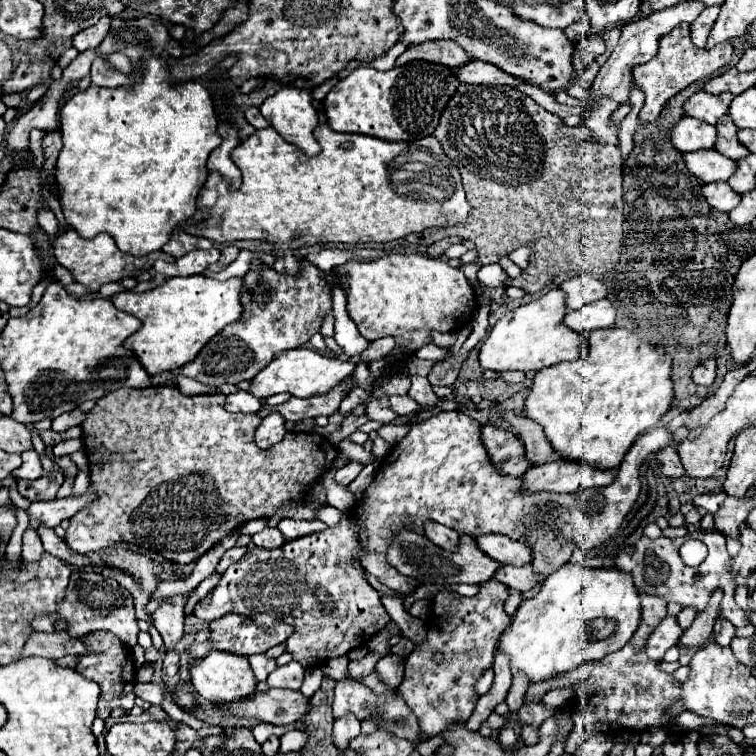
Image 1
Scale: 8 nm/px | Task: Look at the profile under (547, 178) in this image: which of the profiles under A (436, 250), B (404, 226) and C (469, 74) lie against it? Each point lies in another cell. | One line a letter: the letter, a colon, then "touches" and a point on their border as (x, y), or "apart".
A: touches (445, 237)
B: touches (462, 186)
C: touches (486, 85)

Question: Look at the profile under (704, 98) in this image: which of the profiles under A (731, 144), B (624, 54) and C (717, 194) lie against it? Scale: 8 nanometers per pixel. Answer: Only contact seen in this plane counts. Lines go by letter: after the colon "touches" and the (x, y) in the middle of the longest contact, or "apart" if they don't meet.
A: touches (720, 118)
B: apart
C: apart

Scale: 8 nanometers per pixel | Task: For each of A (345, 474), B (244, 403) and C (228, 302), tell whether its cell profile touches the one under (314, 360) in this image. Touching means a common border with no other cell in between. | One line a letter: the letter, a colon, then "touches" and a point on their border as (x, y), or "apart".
A: apart
B: touches (254, 396)
C: apart

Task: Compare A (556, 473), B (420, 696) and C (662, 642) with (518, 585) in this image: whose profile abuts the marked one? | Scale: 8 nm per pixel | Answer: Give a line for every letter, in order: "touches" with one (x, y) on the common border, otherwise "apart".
A: apart
B: touches (502, 583)
C: apart

